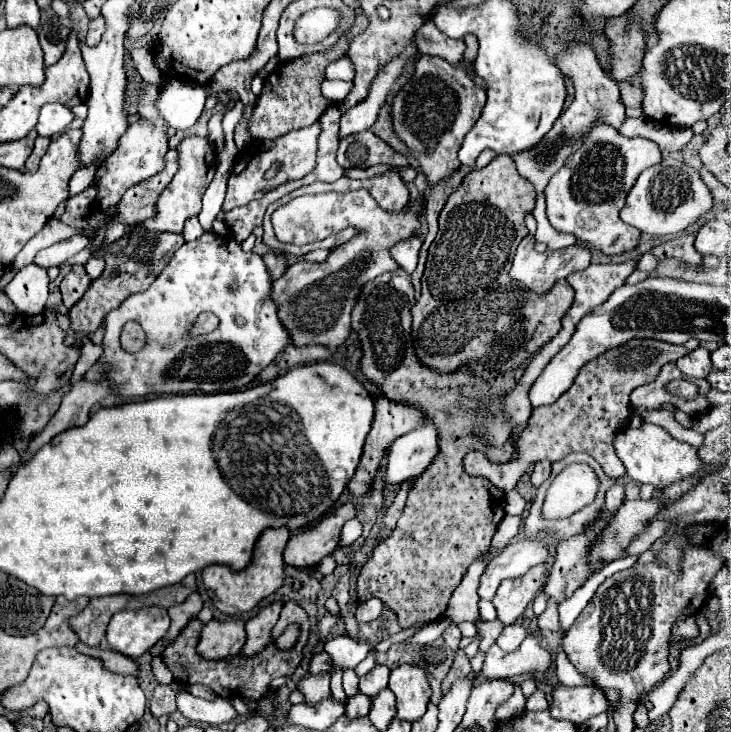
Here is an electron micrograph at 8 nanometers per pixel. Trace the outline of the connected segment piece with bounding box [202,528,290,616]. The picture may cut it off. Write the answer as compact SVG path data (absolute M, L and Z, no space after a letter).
M276 528L276 530L264 530L264 534L258 538L256 548L254 548L254 558L252 564L242 570L242 572L232 572L226 566L208 566L202 572L202 582L204 588L214 594L210 596L214 606L226 614L226 616L234 616L234 614L242 614L242 612L250 612L254 610L264 598L268 598L270 594L274 594L282 584L284 584L284 560L282 560L282 552L286 548L286 542L290 538L288 528Z

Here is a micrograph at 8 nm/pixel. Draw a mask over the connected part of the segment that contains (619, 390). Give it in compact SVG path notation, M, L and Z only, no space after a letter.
M640 338L596 356L596 360L578 372L574 384L554 404L532 410L528 428L516 442L518 458L526 464L536 464L540 460L562 460L570 452L584 452L590 454L610 478L620 480L626 472L612 448L612 438L616 438L616 432L620 432L632 416L630 392L656 380L660 368L674 362L674 358L678 358L678 346Z

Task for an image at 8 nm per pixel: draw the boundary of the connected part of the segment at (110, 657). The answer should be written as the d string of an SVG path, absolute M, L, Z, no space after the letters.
M82 642L76 644L76 649L85 655L100 659L103 666L114 674L124 674L124 676L138 676L140 674L140 668L132 658L122 656L114 650L102 650L99 647L86 646Z

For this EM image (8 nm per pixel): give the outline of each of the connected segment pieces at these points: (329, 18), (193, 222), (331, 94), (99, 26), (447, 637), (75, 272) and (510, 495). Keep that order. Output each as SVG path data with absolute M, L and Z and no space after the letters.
M318 8L298 18L294 26L294 38L302 44L318 44L330 36L340 24L340 12L332 8Z
M195 216L185 222L182 236L185 242L189 242L198 239L203 233L204 231Z
M324 80L322 82L322 94L332 102L344 100L344 96L348 96L350 90L352 90L352 82L342 82L342 80Z
M102 16L90 20L90 26L88 26L88 34L86 34L86 44L88 46L96 46L100 42L100 36L106 28L106 20Z
M452 623L450 626L448 626L442 637L450 649L453 651L457 651L459 649L459 643L460 638L462 638L462 634L460 634L460 630L456 624Z
M74 264L72 270L70 270L70 274L66 274L66 278L60 284L64 306L68 310L82 298L82 294L88 290L88 284L90 284L90 276L86 274L84 266Z
M516 488L505 493L504 511L506 514L512 516L521 516L524 508L527 506L527 501L522 497Z

